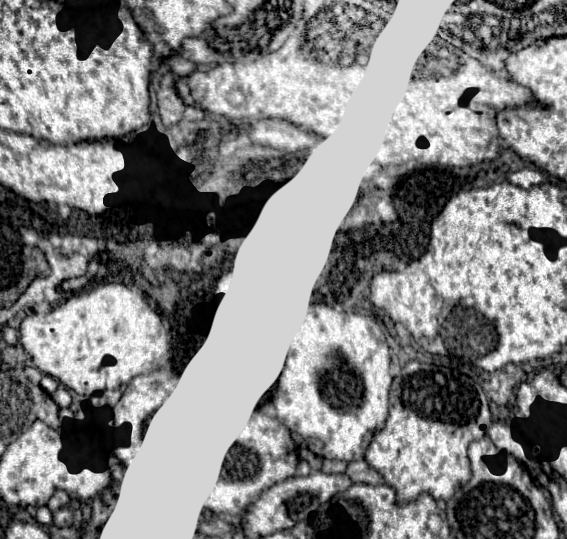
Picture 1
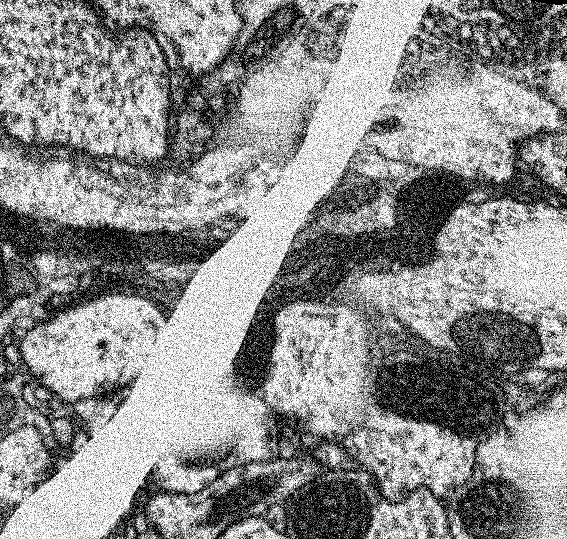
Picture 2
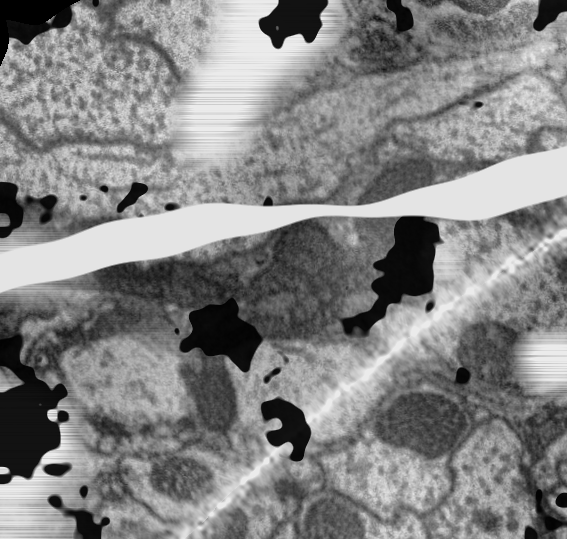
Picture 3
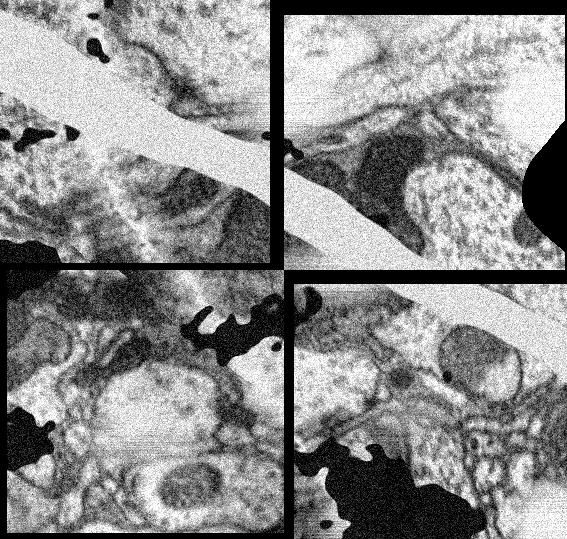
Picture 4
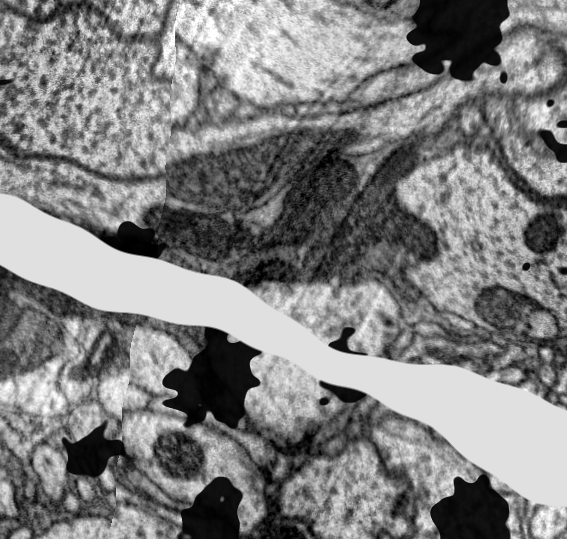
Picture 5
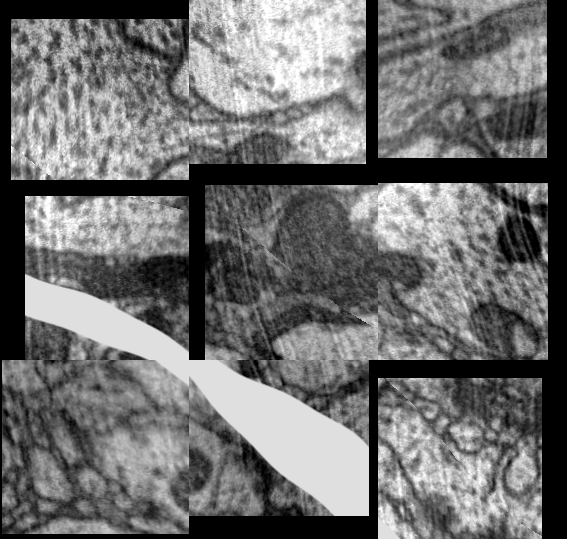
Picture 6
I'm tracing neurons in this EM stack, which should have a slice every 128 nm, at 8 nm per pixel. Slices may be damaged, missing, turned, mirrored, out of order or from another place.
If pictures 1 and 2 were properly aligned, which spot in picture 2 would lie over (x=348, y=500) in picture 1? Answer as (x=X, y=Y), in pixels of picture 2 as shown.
(x=335, y=482)

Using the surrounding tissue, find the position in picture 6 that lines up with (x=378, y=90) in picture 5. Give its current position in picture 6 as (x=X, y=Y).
(x=340, y=76)

